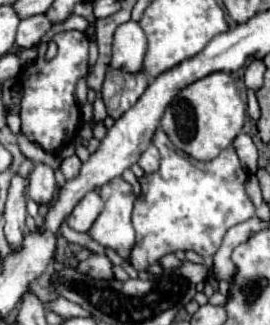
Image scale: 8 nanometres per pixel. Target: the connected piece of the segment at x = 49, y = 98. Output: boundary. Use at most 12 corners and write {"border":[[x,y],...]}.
{"border":[[52,36],[18,74],[22,134],[46,152],[70,144],[80,124],[76,82],[88,36]]}

